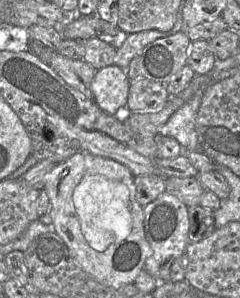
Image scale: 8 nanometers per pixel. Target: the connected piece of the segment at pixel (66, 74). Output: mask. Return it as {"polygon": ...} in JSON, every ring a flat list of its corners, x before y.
{"polygon":[[31,38,30,50,54,69,68,85,93,100,91,83,96,69,86,61,67,58,39,42,31,41]]}

